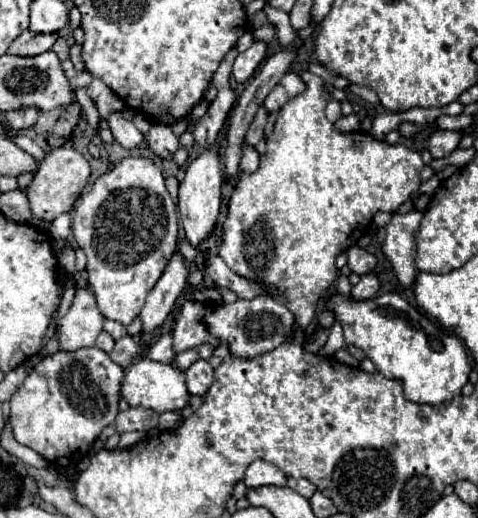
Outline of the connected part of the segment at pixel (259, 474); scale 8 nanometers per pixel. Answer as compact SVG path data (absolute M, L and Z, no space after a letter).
M255 460L247 468L243 482L249 488L257 488L257 486L285 486L287 484L287 476L275 464L269 464L265 460Z

